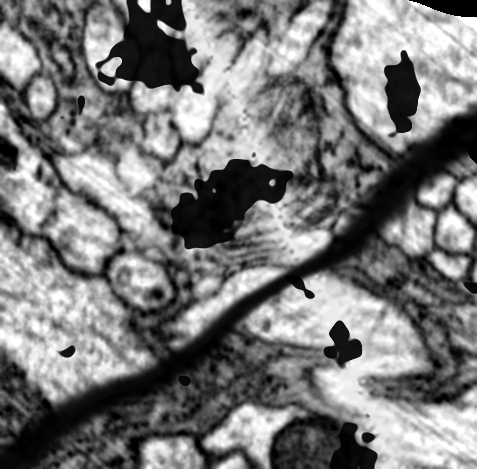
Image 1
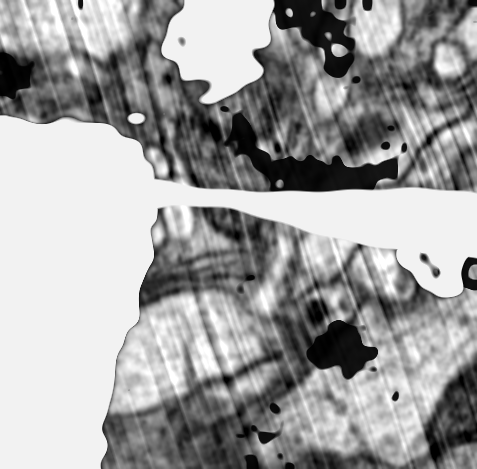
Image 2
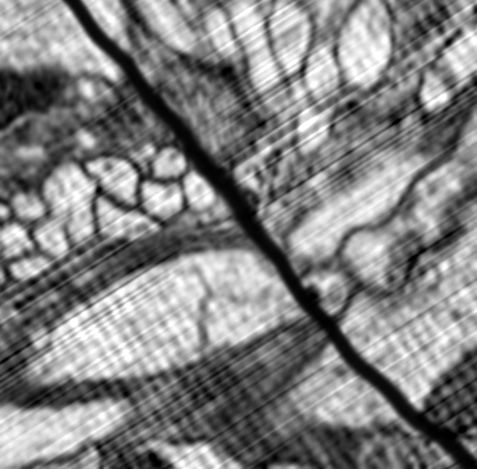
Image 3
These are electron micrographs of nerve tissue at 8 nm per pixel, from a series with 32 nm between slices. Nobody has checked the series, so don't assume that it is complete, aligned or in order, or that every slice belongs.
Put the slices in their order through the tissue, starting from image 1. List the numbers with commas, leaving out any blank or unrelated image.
1, 3, 2

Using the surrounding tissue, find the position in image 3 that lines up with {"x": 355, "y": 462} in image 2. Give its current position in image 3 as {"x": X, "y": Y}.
{"x": 371, "y": 437}

